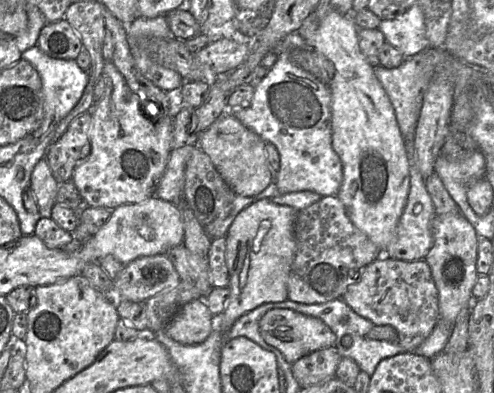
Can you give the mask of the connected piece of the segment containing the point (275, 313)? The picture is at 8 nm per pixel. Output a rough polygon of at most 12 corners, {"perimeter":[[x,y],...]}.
{"perimeter":[[272,309],[259,321],[263,340],[291,364],[336,336],[320,319]]}

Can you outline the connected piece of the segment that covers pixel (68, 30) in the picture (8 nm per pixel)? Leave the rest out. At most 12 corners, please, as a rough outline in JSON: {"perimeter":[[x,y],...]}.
{"perimeter":[[66,19],[47,23],[37,46],[46,55],[76,60],[84,49]]}

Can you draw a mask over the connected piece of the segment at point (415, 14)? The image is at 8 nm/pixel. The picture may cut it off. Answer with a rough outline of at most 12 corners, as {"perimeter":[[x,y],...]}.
{"perimeter":[[413,5],[381,20],[385,41],[405,58],[429,48],[424,13]]}

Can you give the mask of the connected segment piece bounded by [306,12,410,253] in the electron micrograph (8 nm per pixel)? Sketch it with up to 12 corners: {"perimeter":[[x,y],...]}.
{"perimeter":[[350,15],[306,44],[334,66],[336,196],[384,253],[410,189],[390,99]]}

